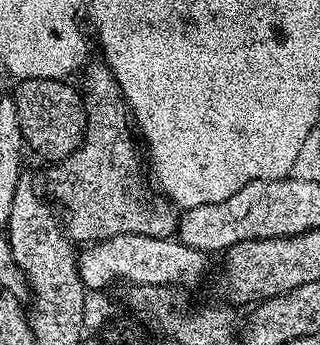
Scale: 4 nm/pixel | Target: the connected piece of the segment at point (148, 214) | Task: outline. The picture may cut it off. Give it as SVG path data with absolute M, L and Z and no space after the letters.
M104 61L92 63L84 68L85 80L79 83L81 99L85 103L85 136L71 157L48 168L48 194L63 212L63 226L74 244L98 243L107 237L117 237L119 233L170 238L177 230L178 208L160 190L154 189L147 175L145 180L141 172L131 112L109 64Z

